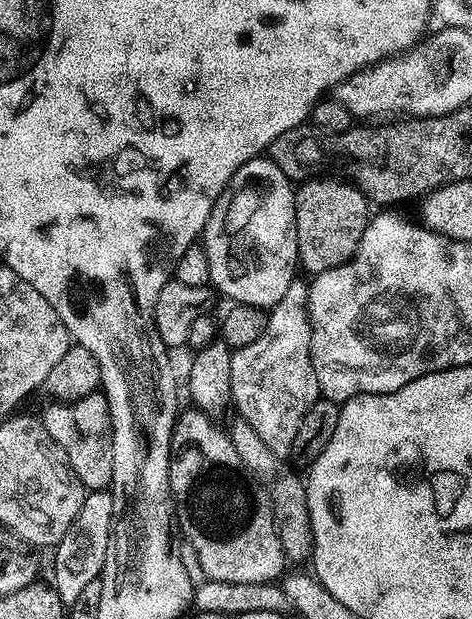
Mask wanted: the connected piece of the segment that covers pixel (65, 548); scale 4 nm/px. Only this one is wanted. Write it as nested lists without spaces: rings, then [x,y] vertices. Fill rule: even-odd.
[[[86,492],[83,507],[75,523],[71,523],[67,535],[63,535],[63,539],[55,546],[57,554],[53,557],[51,581],[62,601],[72,603],[93,580],[94,584],[102,576],[105,560],[108,557],[110,538],[113,535],[114,518],[115,502],[112,492]]]

